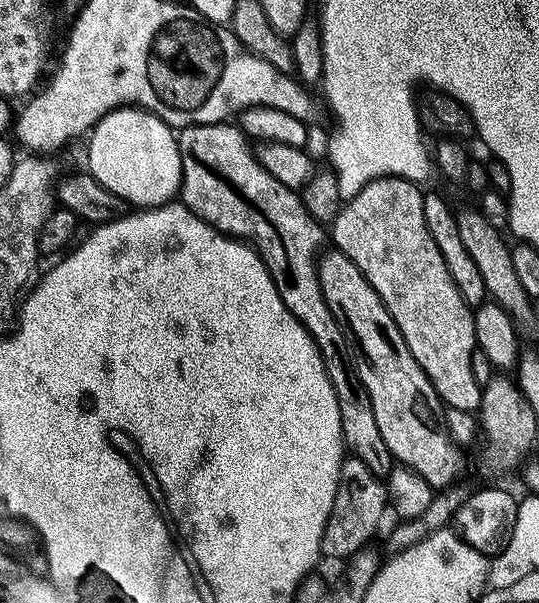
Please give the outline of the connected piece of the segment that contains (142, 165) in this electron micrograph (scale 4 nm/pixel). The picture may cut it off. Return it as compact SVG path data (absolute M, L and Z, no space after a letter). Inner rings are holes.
M123 107L98 120L90 141L88 171L130 207L153 207L173 202L182 187L180 151L175 130L154 113L137 107Z

